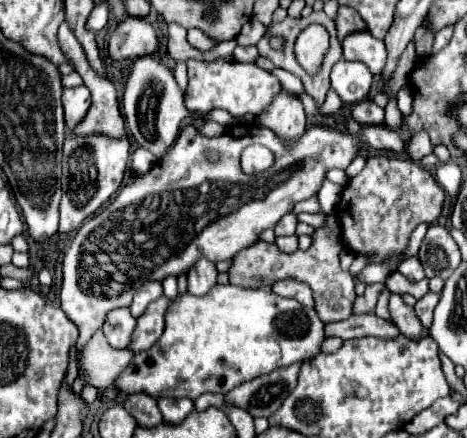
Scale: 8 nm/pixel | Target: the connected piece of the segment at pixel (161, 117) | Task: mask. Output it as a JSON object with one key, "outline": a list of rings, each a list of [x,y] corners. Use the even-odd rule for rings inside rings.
{"outline":[[[156,54],[136,58],[132,62],[126,86],[124,86],[124,96],[122,96],[122,108],[124,108],[124,120],[136,142],[150,150],[156,160],[160,160],[168,148],[174,144],[180,122],[189,114],[195,114],[196,118],[204,119],[205,113],[190,112],[184,106],[184,94],[174,78],[174,72],[162,64],[162,60]]]}

